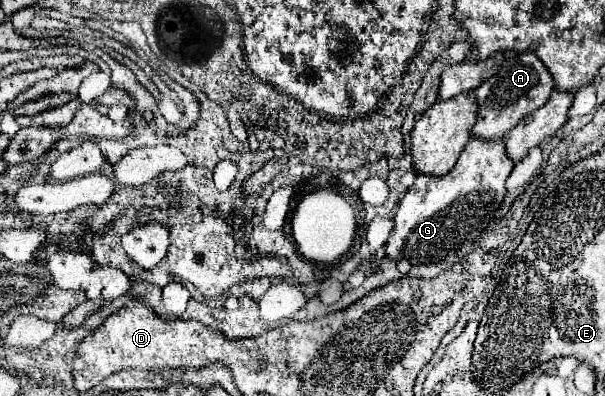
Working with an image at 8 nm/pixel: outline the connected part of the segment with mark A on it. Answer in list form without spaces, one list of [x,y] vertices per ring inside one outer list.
[[[534,53],[508,55],[506,63],[500,65],[498,73],[494,73],[486,83],[474,89],[474,99],[478,103],[476,123],[472,127],[472,135],[484,141],[502,139],[510,129],[514,129],[528,113],[536,111],[546,103],[554,89],[554,81],[544,67],[544,63]]]

